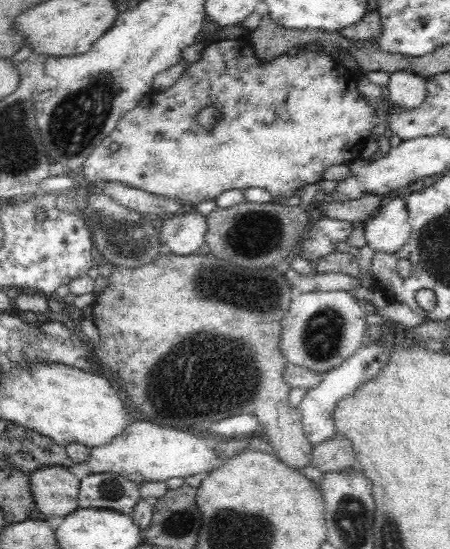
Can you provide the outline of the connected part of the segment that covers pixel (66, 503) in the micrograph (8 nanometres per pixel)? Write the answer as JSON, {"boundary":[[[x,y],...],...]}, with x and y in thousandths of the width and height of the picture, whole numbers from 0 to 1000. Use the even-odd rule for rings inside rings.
{"boundary":[[[138,849],[80,854],[64,869],[82,933],[100,942],[144,942],[173,929],[178,872]]]}

